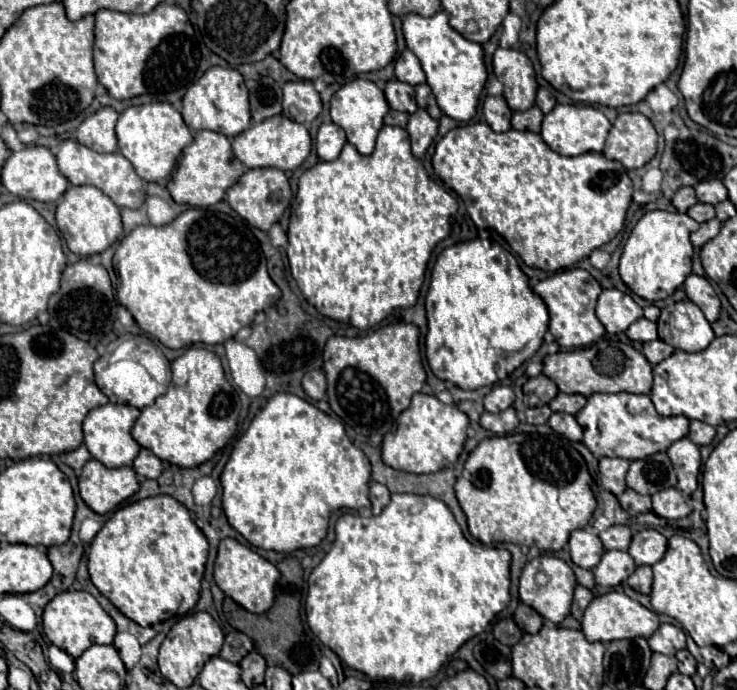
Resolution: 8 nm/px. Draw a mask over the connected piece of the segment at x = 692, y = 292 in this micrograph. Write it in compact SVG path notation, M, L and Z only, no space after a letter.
M687 276L685 280L685 292L687 292L687 298L691 302L695 302L705 318L713 324L717 318L719 318L719 312L721 312L721 302L719 302L719 296L717 292L713 290L713 286L707 282L707 278L701 278L701 276Z

